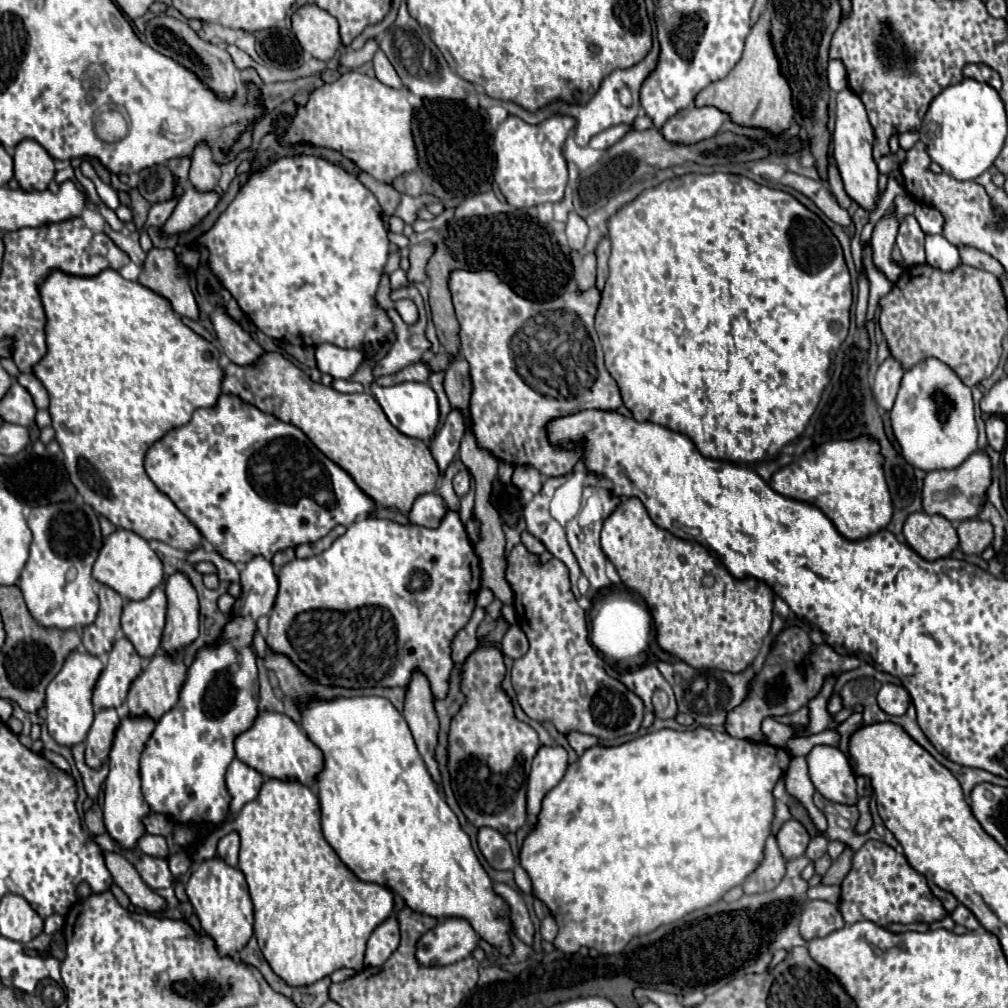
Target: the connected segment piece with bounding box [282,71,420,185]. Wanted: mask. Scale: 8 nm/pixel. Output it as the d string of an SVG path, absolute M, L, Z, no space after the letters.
M346 71L338 81L318 87L306 107L298 107L282 141L292 145L306 141L314 147L330 147L380 183L390 185L398 175L420 169L408 95L406 89L392 89L364 73Z

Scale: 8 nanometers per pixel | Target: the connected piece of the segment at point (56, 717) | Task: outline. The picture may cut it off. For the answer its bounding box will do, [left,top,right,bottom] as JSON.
[46,651,104,747]

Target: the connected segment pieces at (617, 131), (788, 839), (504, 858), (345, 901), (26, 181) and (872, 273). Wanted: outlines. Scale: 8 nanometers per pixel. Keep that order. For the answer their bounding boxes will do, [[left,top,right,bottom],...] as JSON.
[[590,125,632,149],[776,819,810,859],[478,827,514,871],[194,779,394,987],[14,139,54,191],[862,247,892,321]]

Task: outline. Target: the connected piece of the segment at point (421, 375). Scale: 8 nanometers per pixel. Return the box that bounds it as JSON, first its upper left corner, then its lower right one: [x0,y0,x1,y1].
[376,361,428,385]

